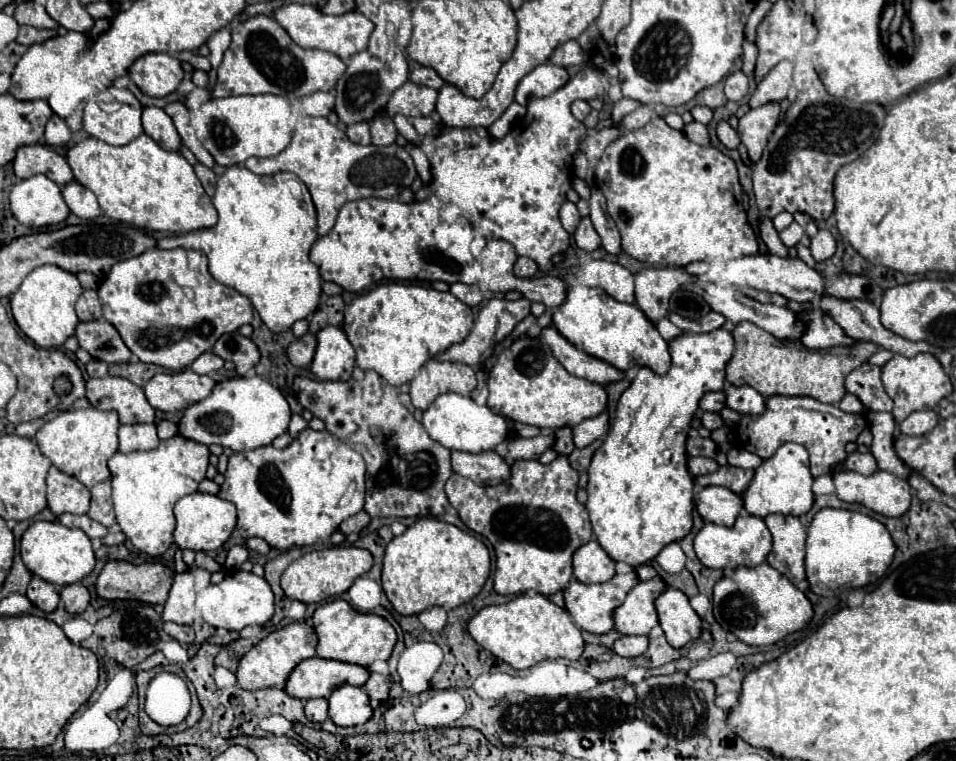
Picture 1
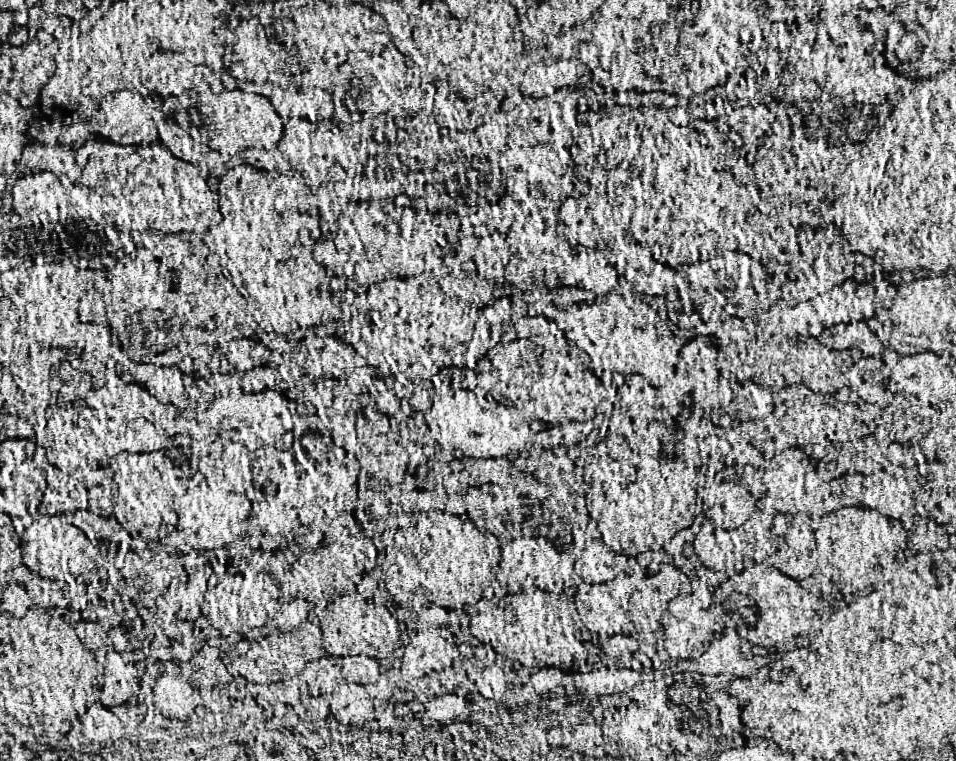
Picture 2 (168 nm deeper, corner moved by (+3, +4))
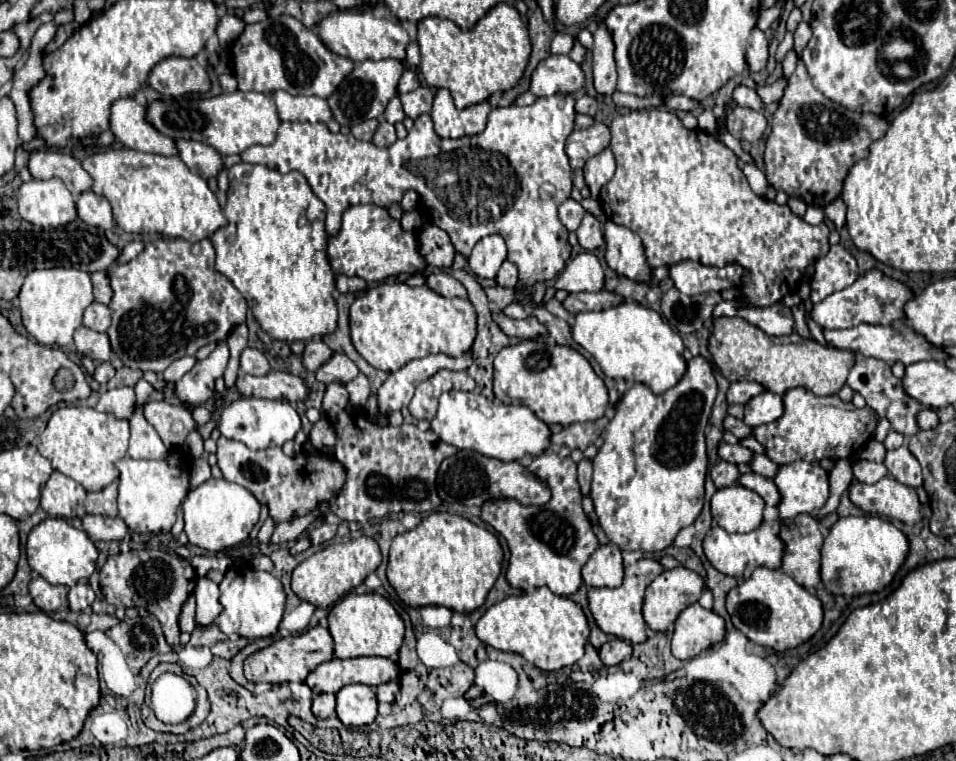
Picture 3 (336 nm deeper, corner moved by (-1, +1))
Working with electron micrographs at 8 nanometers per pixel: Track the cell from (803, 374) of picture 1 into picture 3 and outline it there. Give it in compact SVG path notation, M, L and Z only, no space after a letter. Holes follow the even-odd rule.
M716 317L708 339L708 351L728 381L758 381L778 395L794 387L806 387L814 395L834 395L842 389L854 365L852 351L822 347L814 339L768 339L764 331L742 317Z

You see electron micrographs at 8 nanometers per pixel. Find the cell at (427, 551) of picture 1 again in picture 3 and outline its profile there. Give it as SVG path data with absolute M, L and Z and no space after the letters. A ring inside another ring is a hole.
M434 511L410 531L394 537L388 559L388 581L410 607L444 605L452 611L470 613L484 605L502 569L502 547L494 533L472 521Z

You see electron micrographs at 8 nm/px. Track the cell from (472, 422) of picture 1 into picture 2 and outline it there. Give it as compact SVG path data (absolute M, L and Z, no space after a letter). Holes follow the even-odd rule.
M442 388L434 398L434 408L426 414L426 426L440 448L460 450L470 458L494 458L526 444L532 438L528 420L522 410L490 402L472 390Z

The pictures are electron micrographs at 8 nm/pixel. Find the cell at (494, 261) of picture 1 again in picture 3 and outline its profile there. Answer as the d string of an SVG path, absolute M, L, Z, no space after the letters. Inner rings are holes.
M486 235L476 243L468 257L470 269L484 279L494 279L502 261L506 259L506 243L500 235Z

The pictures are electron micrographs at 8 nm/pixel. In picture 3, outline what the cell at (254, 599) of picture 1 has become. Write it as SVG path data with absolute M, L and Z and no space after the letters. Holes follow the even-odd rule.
M232 567L224 573L224 579L220 583L220 603L224 611L214 623L222 633L236 633L246 639L266 639L278 631L286 607L286 593L282 589L282 583L272 573L256 571L250 567Z

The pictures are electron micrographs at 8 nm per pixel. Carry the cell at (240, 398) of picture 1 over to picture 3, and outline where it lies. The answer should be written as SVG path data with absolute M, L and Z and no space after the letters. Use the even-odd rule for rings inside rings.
M246 397L246 399L236 399L222 409L218 419L218 429L224 437L242 441L250 449L268 449L268 447L274 447L274 445L280 447L286 441L292 441L300 431L300 417L288 401L268 401L268 399Z

